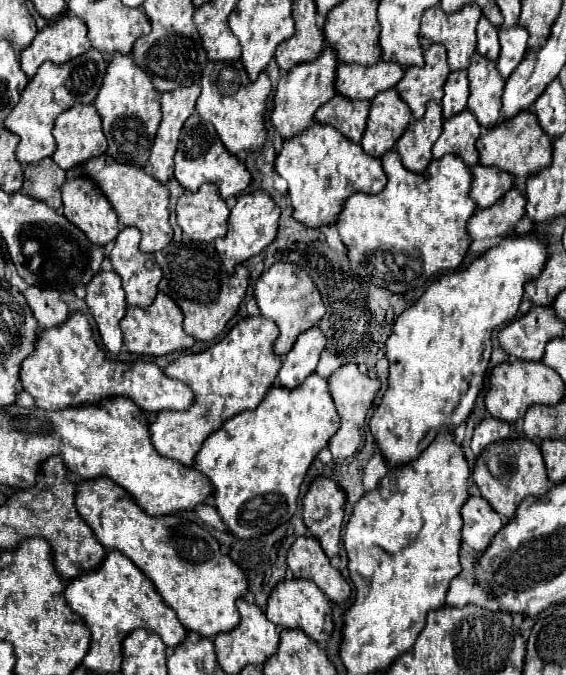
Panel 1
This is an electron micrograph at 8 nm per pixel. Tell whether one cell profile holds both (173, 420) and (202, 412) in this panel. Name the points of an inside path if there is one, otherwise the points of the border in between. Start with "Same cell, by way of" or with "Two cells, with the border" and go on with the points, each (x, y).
Same cell, by way of (187, 418)

